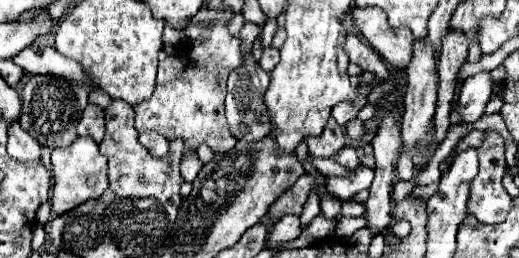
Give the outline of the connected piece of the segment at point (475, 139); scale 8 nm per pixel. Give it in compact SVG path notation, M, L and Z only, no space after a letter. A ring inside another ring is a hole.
M471 132L469 136L465 136L463 140L459 140L459 146L455 148L455 156L459 154L459 152L463 152L463 150L467 150L467 148L477 148L477 144L481 142L481 138L483 138L483 132Z

